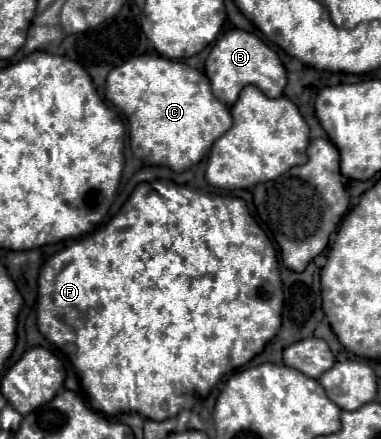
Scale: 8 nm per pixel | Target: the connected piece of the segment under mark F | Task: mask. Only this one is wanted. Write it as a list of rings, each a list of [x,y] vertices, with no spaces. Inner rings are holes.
[[[162,181],[162,195],[150,183],[140,183],[130,195],[130,199],[122,205],[120,213],[108,225],[104,225],[106,227],[104,231],[98,229],[96,233],[84,235],[80,241],[75,241],[74,245],[56,253],[42,265],[40,275],[38,275],[38,329],[52,345],[56,345],[70,359],[74,371],[80,377],[84,391],[88,393],[90,405],[96,411],[102,411],[106,415],[120,415],[120,413],[136,411],[148,419],[164,421],[168,417],[174,417],[182,407],[194,407],[196,401],[206,399],[210,387],[218,381],[222,373],[226,375],[246,365],[254,355],[258,355],[264,349],[264,345],[278,333],[278,327],[280,327],[282,283],[280,283],[276,249],[272,241],[260,229],[259,224],[248,213],[246,203],[238,197],[211,195],[188,186],[180,187],[171,181]],[[112,227],[126,229],[126,231],[116,231],[116,235],[110,235]],[[188,381],[196,387],[196,393],[178,395],[176,389],[182,385],[188,385]]]

